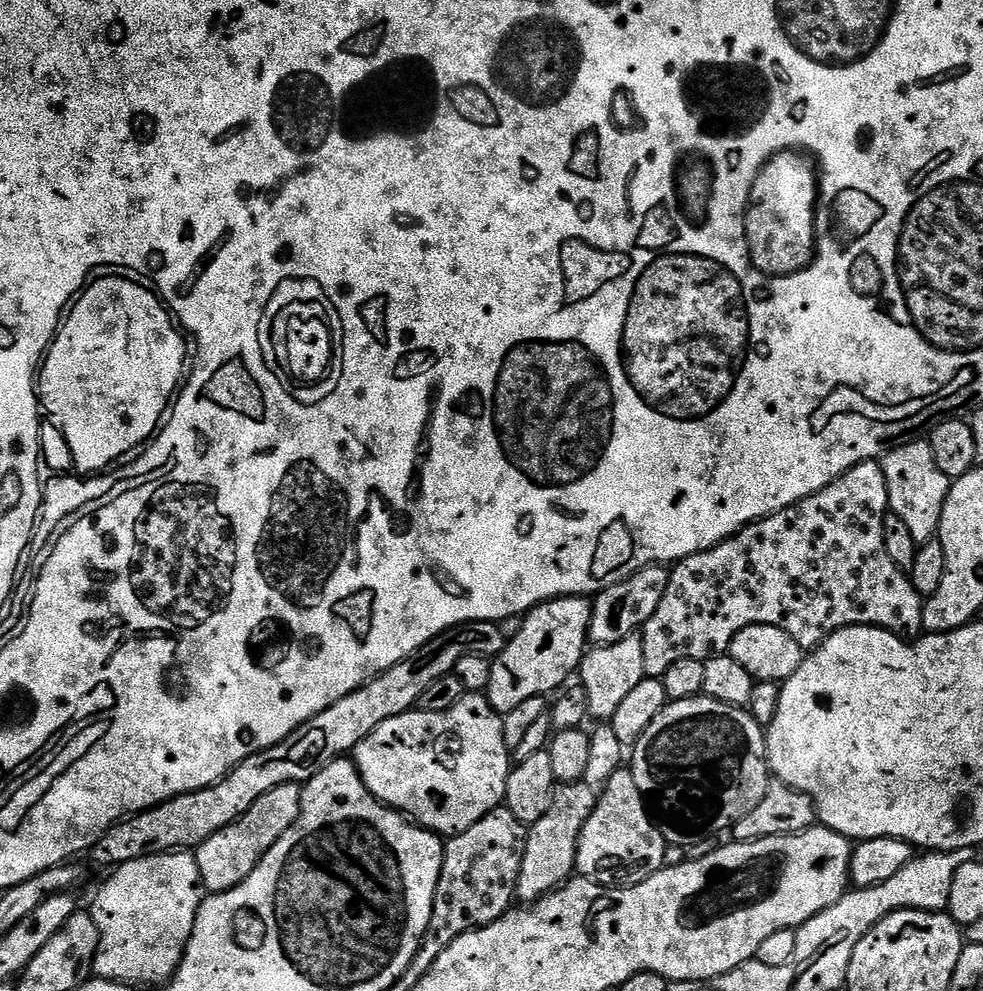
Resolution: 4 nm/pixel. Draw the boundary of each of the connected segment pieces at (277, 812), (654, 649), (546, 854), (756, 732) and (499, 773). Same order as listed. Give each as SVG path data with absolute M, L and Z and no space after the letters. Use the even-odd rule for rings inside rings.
M283 784L274 786L250 810L246 810L234 823L218 830L206 843L195 849L194 855L198 862L201 885L209 893L225 892L234 886L238 886L258 866L258 862L290 830L290 826L298 818L300 813L300 789L299 784Z
M863 460L861 464L855 464L834 482L830 482L830 486L818 490L818 494L810 494L810 498L802 498L781 512L775 512L766 518L756 520L713 548L707 548L679 561L669 571L666 594L662 594L662 602L658 602L658 610L654 610L654 614L650 614L650 618L644 623L642 629L642 666L645 677L662 678L666 674L666 670L670 670L670 665L679 662L681 658L698 658L706 661L711 656L723 656L734 642L734 634L738 634L738 630L742 630L746 626L755 624L778 626L782 630L786 630L786 634L790 634L790 638L794 638L794 642L798 642L798 646L805 650L819 648L830 634L834 634L840 628L852 628L856 624L870 624L874 628L885 628L887 632L893 632L895 636L901 638L919 637L924 627L922 597L918 594L918 590L914 590L909 573L894 566L890 554L886 554L886 541L882 539L882 526L888 515L890 515L890 509L886 494L886 477L882 474L882 466L875 460Z
M557 783L552 790L550 810L528 828L528 840L522 854L522 870L518 874L515 899L520 902L535 902L548 896L557 888L573 879L576 872L576 855L580 835L596 808L597 789L586 783Z
M703 694L665 704L658 718L646 726L646 734L638 738L630 758L631 754L630 771L634 782L638 782L638 790L644 793L653 809L664 812L658 816L664 839L669 845L677 844L680 848L700 844L719 832L727 833L766 798L770 783L768 741L762 725L754 722L747 707L730 706Z
M465 694L445 712L413 710L382 722L382 726L358 742L354 763L362 782L370 794L374 794L374 798L404 813L421 828L429 828L441 837L451 838L457 832L470 830L474 822L504 804L510 771L510 749L502 738L503 725L501 713L492 709L487 695Z

